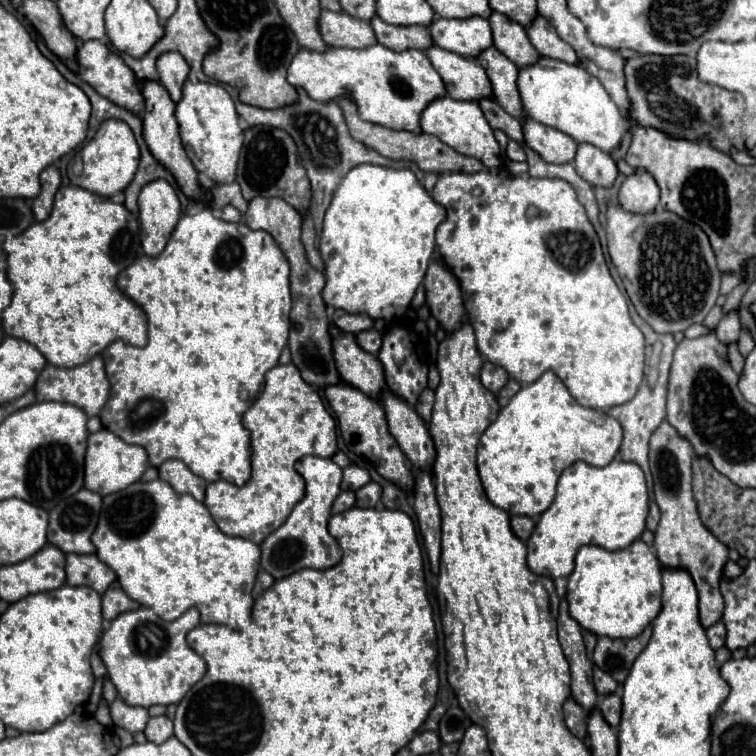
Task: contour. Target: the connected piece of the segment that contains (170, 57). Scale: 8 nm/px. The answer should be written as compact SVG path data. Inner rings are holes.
M165 52L157 60L157 72L159 72L159 82L167 88L169 96L173 102L181 100L181 88L187 80L189 66L183 60L179 52Z

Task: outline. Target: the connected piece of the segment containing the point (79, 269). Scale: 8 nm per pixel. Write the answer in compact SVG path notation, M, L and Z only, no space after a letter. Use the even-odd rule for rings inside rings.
M63 186L63 188L59 188L57 194L55 194L55 202L53 202L53 210L51 210L49 218L43 220L43 222L31 224L25 232L21 232L19 236L9 238L3 244L5 254L7 254L7 280L9 280L11 288L13 288L11 304L3 312L3 332L7 336L27 340L35 348L39 348L39 352L45 356L45 360L49 364L61 366L61 368L75 368L75 366L85 364L93 356L101 354L113 340L123 340L127 344L131 344L131 346L145 346L147 344L147 318L143 316L143 310L133 300L123 296L119 292L119 288L115 286L117 274L137 258L139 246L141 246L141 242L139 242L139 220L123 204L115 204L115 202L111 202L111 200L99 196L99 194L93 194L93 192L87 192L85 188L79 188L79 186Z

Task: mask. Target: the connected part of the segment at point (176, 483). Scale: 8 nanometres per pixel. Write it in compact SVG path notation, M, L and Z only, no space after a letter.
M167 460L159 466L159 478L165 480L177 494L191 494L195 500L203 502L207 482L189 472L181 460Z

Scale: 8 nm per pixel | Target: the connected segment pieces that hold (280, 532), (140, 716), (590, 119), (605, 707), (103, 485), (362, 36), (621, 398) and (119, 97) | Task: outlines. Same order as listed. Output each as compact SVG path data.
M303 456L297 460L295 470L305 480L305 496L295 504L289 518L261 544L261 568L267 570L275 580L303 568L331 568L341 560L341 548L337 540L327 532L327 520L331 516L331 504L339 494L343 470L331 458L319 456Z
M117 698L109 708L111 708L111 720L113 720L113 724L129 730L131 734L145 730L147 722L151 718L145 708L127 706L121 698Z
M541 58L537 64L519 70L517 86L525 114L531 120L557 128L579 144L593 144L607 154L621 146L627 122L617 104L613 104L611 96L605 92L603 84L585 72L585 68L577 68L553 58Z
M609 694L599 702L599 710L605 718L605 722L611 728L617 728L621 722L621 698L617 694Z
M105 428L95 434L89 434L85 454L85 488L89 488L91 492L97 492L101 496L107 496L109 492L119 492L121 488L127 488L129 484L137 482L143 476L145 468L147 468L145 448L127 444Z
M323 10L319 28L327 46L333 48L369 48L369 44L377 42L369 22L357 20L345 12L337 14L331 10Z
M481 170L475 174L465 174L465 172L451 172L439 176L433 192L433 200L441 204L447 210L445 222L437 228L437 250L439 250L439 260L451 270L451 274L459 280L461 292L463 292L463 302L465 302L465 312L467 320L475 330L477 338L477 350L481 356L485 356L489 362L501 366L507 370L511 378L515 378L521 384L531 384L541 376L541 372L553 370L563 384L567 386L569 394L587 408L599 408L607 410L611 406L629 402L643 378L643 348L645 348L645 338L641 330L631 322L627 300L617 288L615 280L609 274L609 268L605 264L599 238L585 214L585 208L579 204L577 194L573 186L565 180L559 178L531 178L531 176L505 176L493 170Z
M87 40L87 42L79 44L77 64L79 64L79 76L87 84L91 84L101 96L105 96L113 104L117 104L133 114L139 114L143 110L145 98L141 94L141 86L139 86L137 76L133 76L133 70L121 60L121 56L111 52L105 44L101 44L99 40Z

